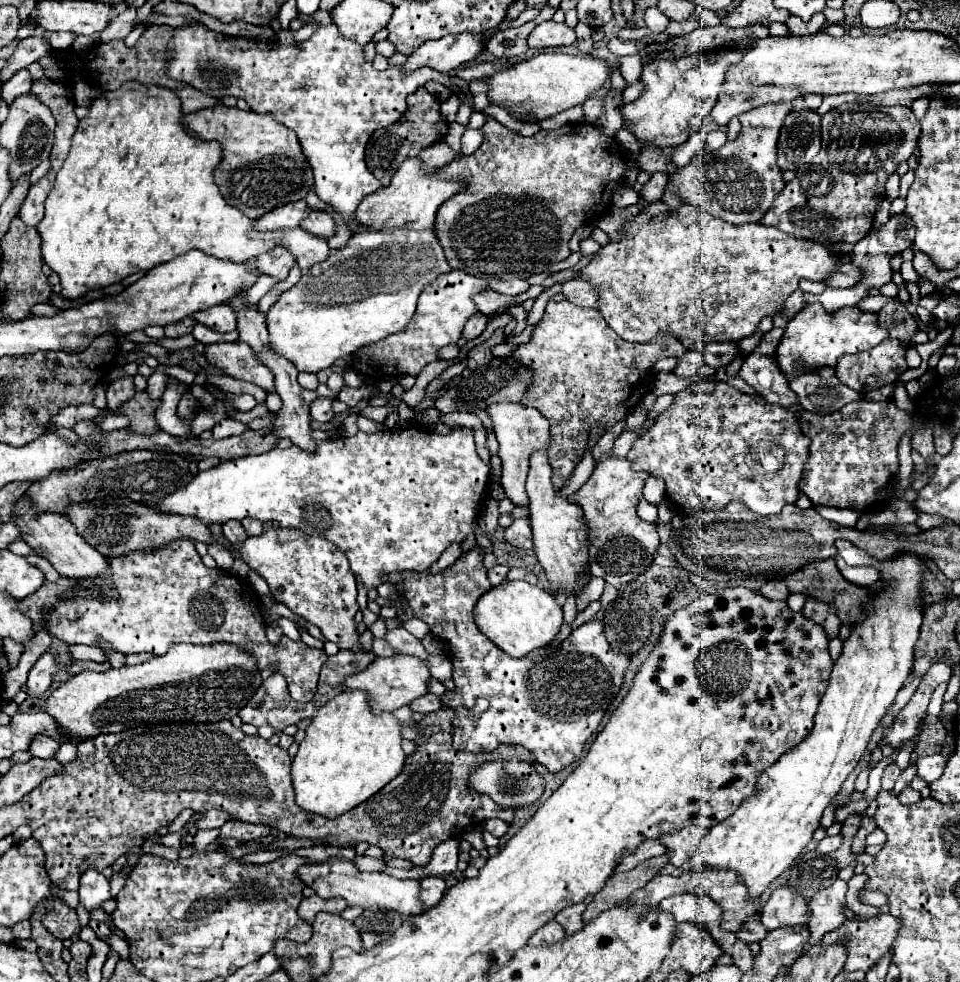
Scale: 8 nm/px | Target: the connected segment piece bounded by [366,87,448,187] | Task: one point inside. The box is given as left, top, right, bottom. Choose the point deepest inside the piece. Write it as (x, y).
(421, 126)

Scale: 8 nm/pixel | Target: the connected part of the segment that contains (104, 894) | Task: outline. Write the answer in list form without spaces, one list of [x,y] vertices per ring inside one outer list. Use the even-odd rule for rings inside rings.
[[[94,869],[86,871],[80,879],[80,903],[86,909],[94,909],[94,907],[102,907],[106,899],[110,899],[108,879]]]

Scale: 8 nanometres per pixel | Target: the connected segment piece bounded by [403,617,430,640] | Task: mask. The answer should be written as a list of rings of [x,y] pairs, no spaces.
[[[415,617],[404,622],[403,627],[420,640],[427,635],[427,632],[430,632],[430,628],[426,625],[426,623]]]

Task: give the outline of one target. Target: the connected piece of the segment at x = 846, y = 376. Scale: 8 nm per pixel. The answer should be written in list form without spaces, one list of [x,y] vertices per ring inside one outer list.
[[[884,339],[878,347],[838,359],[836,377],[854,391],[874,391],[896,381],[908,369],[904,349],[896,339]]]

